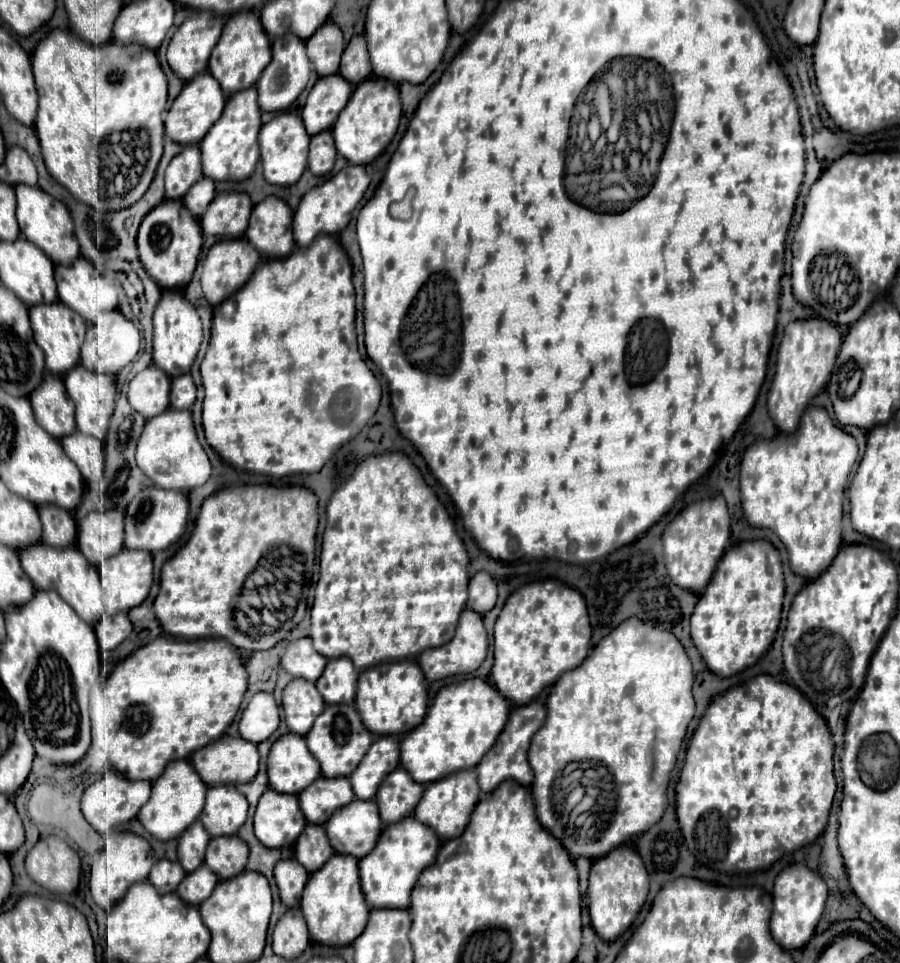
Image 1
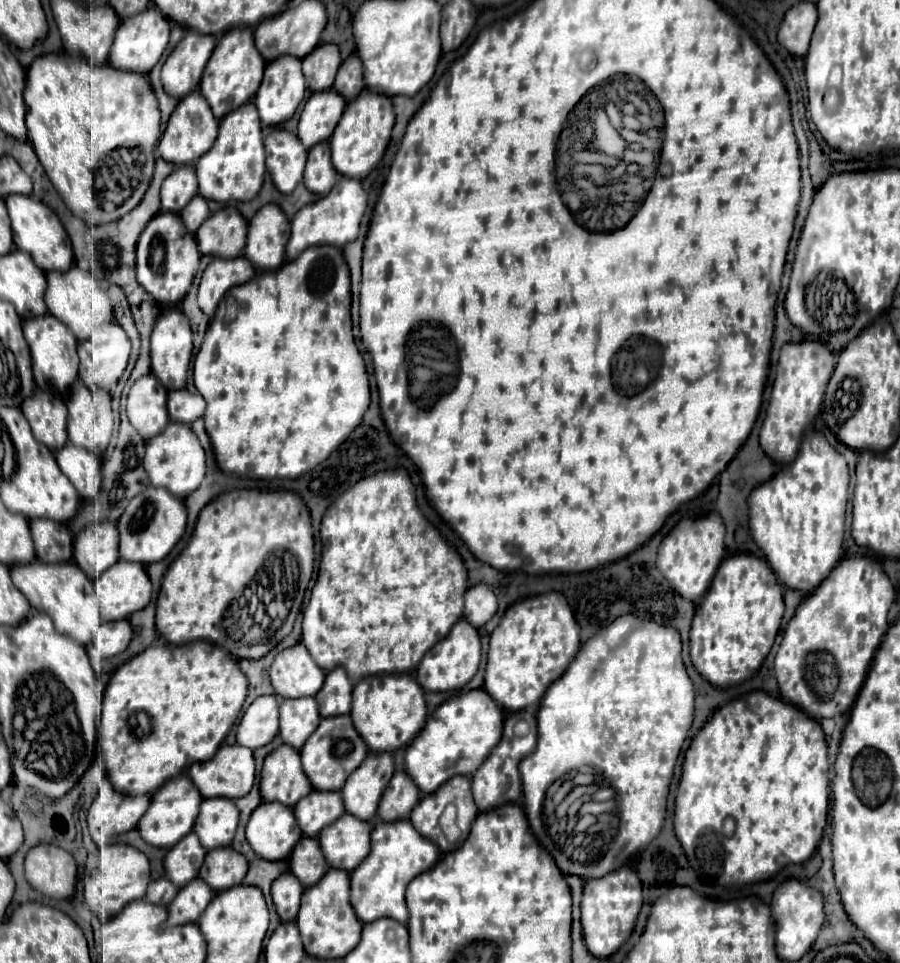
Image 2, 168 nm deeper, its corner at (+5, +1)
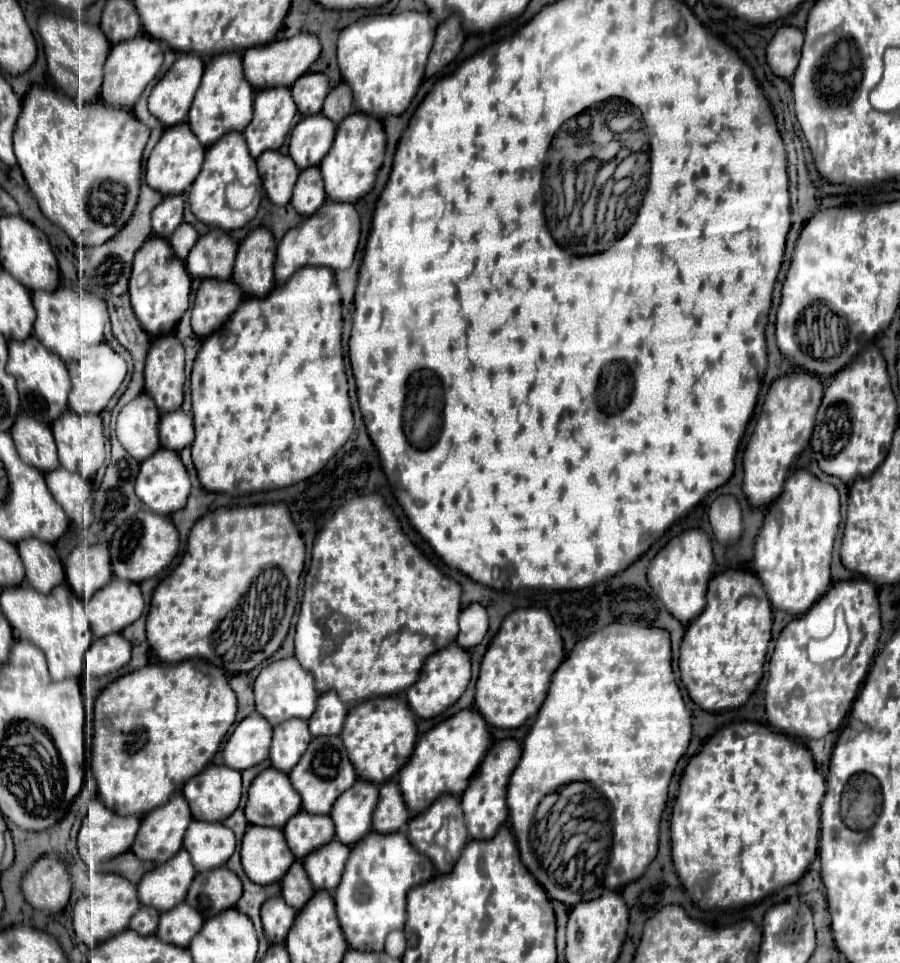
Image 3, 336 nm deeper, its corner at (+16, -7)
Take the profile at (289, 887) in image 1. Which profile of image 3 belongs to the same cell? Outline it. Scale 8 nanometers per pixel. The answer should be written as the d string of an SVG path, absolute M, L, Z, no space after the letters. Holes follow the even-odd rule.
M280 895L270 897L262 907L262 925L264 925L264 933L268 935L268 941L282 943L292 927L294 917L296 917L296 909L288 907L288 903L284 903Z

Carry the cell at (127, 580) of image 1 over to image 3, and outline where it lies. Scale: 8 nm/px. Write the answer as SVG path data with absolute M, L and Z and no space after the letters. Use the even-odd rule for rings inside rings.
M112 579L84 605L94 637L120 633L144 611L144 599L138 583Z

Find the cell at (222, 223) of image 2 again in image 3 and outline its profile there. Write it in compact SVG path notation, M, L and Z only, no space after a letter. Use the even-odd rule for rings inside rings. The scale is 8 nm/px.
M212 229L190 249L186 269L200 279L230 279L236 251L238 243L224 229Z

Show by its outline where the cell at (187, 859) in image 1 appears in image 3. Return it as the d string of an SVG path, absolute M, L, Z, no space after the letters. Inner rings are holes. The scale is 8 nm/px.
M180 849L168 863L146 873L138 885L138 895L144 905L156 907L160 913L170 911L186 899L188 887L196 875L188 851Z

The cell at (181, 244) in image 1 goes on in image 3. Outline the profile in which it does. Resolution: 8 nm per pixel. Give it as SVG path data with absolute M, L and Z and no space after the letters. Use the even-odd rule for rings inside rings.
M160 237L148 239L134 255L132 275L128 283L130 301L134 307L134 313L152 337L164 335L164 331L174 331L176 323L188 309L188 295L190 295L190 275L184 267L184 261L176 257L170 243Z

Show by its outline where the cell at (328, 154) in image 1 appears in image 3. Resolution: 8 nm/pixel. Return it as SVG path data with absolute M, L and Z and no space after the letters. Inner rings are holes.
M306 167L300 171L294 193L292 193L292 207L308 217L312 215L322 203L326 201L326 193L324 193L324 183L322 183L322 175L318 167Z

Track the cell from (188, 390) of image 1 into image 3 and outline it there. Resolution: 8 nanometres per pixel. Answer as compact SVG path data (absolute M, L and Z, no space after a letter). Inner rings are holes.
M182 409L162 413L160 417L160 445L182 451L194 439L194 425L192 415L184 413Z

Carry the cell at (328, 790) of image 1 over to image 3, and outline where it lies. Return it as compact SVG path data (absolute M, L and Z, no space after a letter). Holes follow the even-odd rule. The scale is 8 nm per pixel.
M300 811L286 823L284 835L292 847L292 853L302 859L334 839L334 823L328 815L310 815Z

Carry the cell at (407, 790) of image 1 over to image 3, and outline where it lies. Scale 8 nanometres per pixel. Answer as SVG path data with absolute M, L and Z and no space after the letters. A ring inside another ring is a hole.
M386 781L380 785L380 803L374 811L372 827L374 831L398 831L408 821L408 809L400 795L396 781Z

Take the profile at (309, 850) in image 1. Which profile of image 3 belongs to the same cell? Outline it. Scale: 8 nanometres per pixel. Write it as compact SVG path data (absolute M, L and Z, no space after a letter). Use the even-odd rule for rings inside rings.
M296 859L296 863L292 863L292 867L288 869L288 875L284 875L282 879L282 897L290 907L300 911L300 907L304 907L304 903L312 895L314 895L314 887L304 871L302 861Z

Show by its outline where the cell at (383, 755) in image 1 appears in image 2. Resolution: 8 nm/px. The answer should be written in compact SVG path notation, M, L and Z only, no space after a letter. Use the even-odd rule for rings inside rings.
M369 753L359 771L351 773L351 779L341 789L347 813L357 819L371 821L375 817L379 799L393 775L393 757L389 753Z

